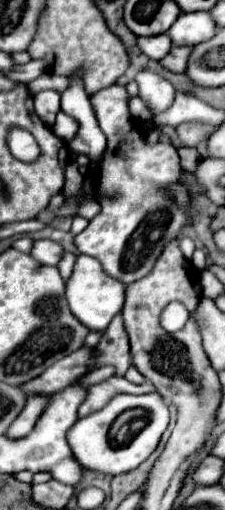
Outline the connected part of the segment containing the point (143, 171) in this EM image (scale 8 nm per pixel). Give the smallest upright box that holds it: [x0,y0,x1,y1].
[75,85,189,285]

